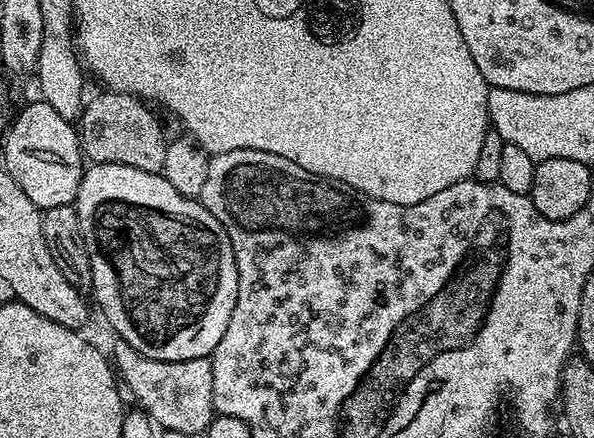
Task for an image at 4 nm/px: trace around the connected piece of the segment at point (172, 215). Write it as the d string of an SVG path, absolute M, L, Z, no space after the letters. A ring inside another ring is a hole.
M91 164L83 171L83 179L73 203L77 214L103 214L103 222L99 222L99 246L95 246L95 255L91 257L92 282L90 289L95 292L95 298L107 317L107 322L119 333L122 341L128 342L137 352L157 360L193 360L194 358L210 358L217 344L221 344L221 336L225 336L225 328L229 328L229 316L233 316L233 304L237 300L237 264L233 256L231 241L227 230L209 211L203 203L194 197L182 195L173 188L162 173L141 172L141 168L129 168L125 164ZM107 194L161 194L155 198L155 206L123 206L127 198L115 198L111 206L107 206Z

